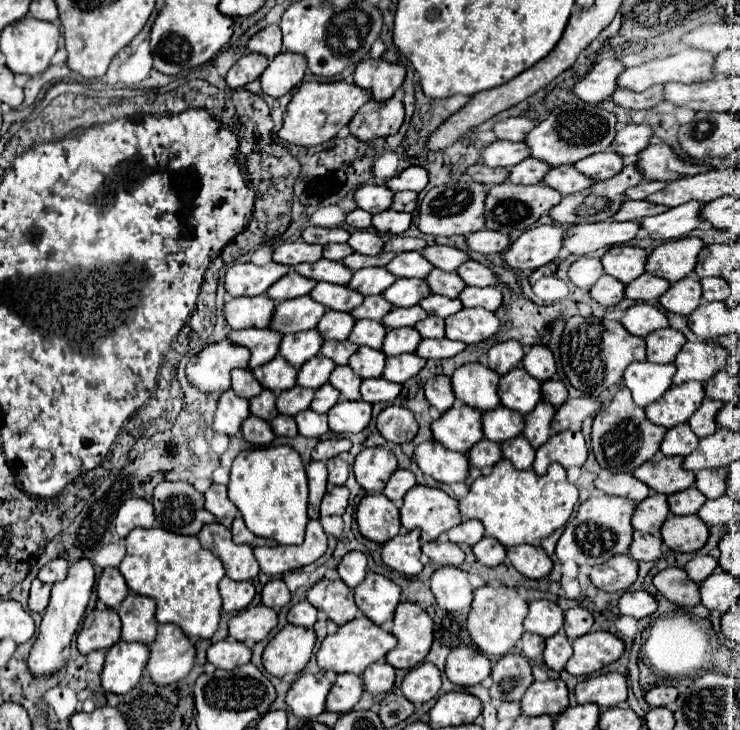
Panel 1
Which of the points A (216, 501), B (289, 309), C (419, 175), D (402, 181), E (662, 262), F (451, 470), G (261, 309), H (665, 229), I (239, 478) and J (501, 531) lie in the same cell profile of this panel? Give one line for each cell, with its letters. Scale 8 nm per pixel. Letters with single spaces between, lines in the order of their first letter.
A
B
C D
E
F
G
H
I
J

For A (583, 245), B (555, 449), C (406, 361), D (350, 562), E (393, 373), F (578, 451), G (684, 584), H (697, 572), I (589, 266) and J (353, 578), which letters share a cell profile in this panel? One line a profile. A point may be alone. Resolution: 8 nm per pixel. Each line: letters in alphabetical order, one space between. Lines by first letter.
A
B F
C E
D J
G
H
I

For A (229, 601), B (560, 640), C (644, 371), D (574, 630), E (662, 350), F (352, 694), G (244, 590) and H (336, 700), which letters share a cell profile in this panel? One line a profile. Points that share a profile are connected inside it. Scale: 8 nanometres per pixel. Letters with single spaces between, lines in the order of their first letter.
A G
B
C
D
E
F H

